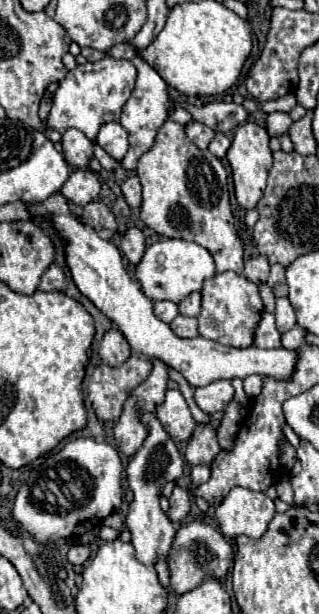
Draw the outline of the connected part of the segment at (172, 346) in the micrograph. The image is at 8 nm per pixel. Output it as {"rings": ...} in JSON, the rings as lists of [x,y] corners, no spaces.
{"rings":[[[55,215],[53,227],[67,241],[67,263],[79,291],[87,299],[91,299],[101,313],[105,313],[111,321],[119,325],[133,351],[143,353],[147,357],[159,357],[169,367],[177,369],[189,381],[191,387],[205,387],[217,379],[245,379],[249,375],[275,377],[279,381],[287,381],[287,377],[295,373],[295,357],[299,357],[299,353],[291,349],[259,349],[255,345],[247,349],[235,349],[225,347],[217,341],[209,341],[201,335],[193,339],[179,339],[167,323],[153,315],[153,303],[143,295],[139,283],[129,277],[129,273],[123,267],[121,253],[111,241],[101,239],[93,227],[81,223],[79,219],[65,215]]]}

